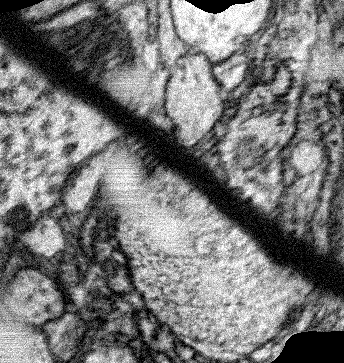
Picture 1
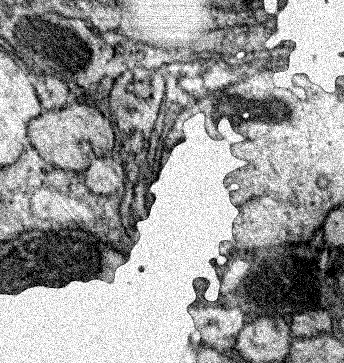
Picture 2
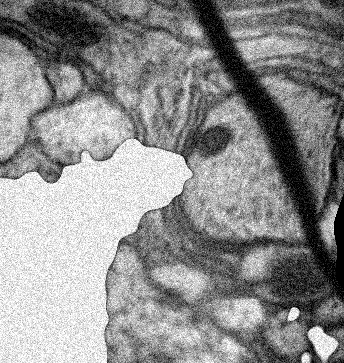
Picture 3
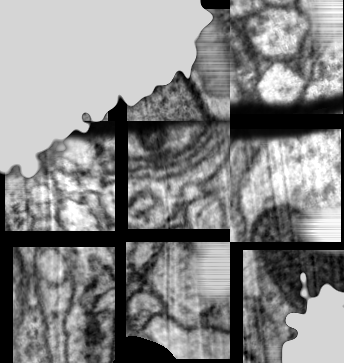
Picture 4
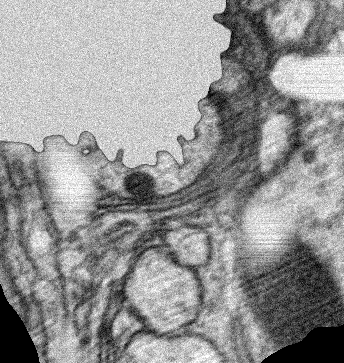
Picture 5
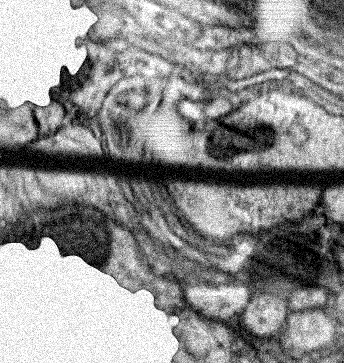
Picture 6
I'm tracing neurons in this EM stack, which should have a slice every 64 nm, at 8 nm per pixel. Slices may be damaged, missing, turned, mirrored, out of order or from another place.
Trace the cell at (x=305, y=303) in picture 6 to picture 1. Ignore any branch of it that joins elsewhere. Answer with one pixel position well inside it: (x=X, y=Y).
(x=64, y=335)

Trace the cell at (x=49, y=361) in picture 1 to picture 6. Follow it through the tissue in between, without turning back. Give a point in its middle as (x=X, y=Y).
(x=302, y=332)

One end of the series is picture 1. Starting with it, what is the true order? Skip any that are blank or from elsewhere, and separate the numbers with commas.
1, 5, 4, 3, 2, 6

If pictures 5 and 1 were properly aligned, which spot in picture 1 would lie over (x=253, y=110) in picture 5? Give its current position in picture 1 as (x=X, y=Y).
(x=86, y=217)

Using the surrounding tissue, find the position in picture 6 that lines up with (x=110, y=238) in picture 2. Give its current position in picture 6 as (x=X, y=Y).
(x=118, y=213)

